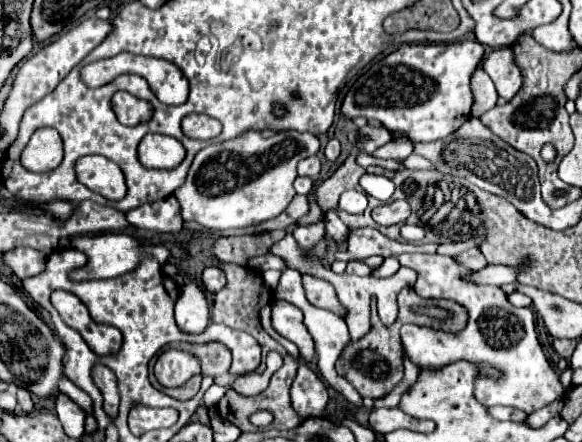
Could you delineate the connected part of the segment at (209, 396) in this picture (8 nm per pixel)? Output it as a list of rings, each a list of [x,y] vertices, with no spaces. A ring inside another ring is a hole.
[[[217,384],[211,385],[211,387],[205,392],[203,396],[203,403],[207,408],[217,406],[218,401],[225,395],[227,387],[221,387]]]

